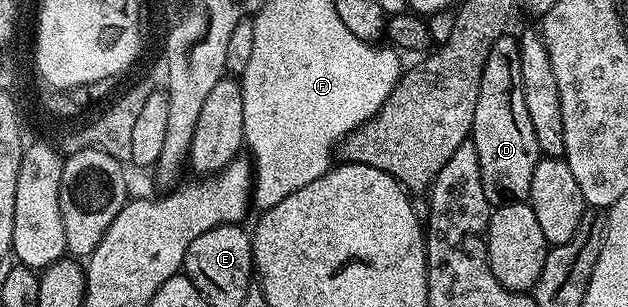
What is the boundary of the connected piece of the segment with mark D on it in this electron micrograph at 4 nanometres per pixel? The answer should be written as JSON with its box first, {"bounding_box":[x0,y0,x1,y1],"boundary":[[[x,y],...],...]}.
{"bounding_box":[472,35,540,206],"boundary":[[[507,35],[496,39],[496,43],[492,43],[492,51],[488,51],[488,63],[484,63],[484,75],[480,79],[472,144],[476,147],[476,155],[480,155],[484,195],[490,200],[491,206],[507,205],[509,201],[526,201],[530,195],[532,171],[536,171],[540,154],[536,131],[532,131],[532,119],[528,119],[528,106],[524,103],[520,83],[517,36]]]}

